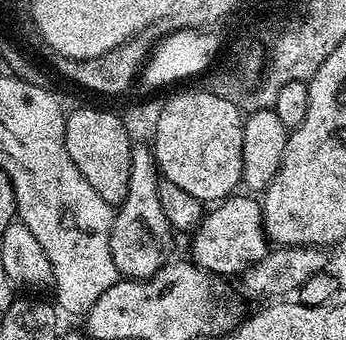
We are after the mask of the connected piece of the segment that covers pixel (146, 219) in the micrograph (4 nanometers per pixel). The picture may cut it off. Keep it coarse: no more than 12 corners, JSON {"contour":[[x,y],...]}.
{"contour":[[135,144],[110,228],[112,263],[142,281],[176,237],[149,144]]}

